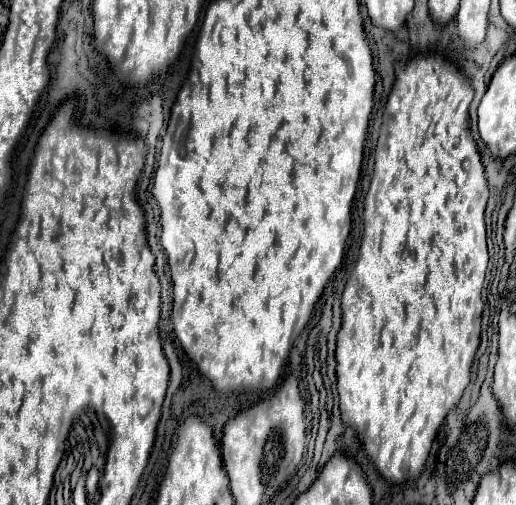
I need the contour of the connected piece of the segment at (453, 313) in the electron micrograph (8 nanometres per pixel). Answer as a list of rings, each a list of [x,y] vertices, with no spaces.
[[[416,54],[412,56],[410,60],[406,60],[404,64],[396,64],[394,66],[394,72],[396,72],[396,80],[394,80],[394,86],[390,90],[390,96],[388,96],[388,102],[384,106],[384,114],[382,116],[382,128],[380,128],[380,138],[378,138],[378,144],[376,144],[376,156],[374,156],[374,174],[372,174],[372,180],[370,180],[370,190],[364,198],[364,236],[362,236],[362,244],[360,244],[360,256],[356,260],[356,266],[346,282],[346,288],[342,292],[342,328],[338,332],[338,348],[336,348],[336,376],[338,376],[338,396],[340,396],[340,410],[342,410],[342,420],[344,424],[352,426],[356,432],[358,432],[358,438],[362,440],[364,444],[364,450],[366,454],[372,458],[374,466],[378,468],[378,472],[390,480],[390,482],[396,482],[396,484],[402,484],[406,480],[414,480],[420,476],[422,468],[424,468],[424,462],[428,458],[428,452],[430,452],[430,446],[432,446],[432,440],[440,428],[440,424],[444,422],[448,410],[452,410],[456,406],[456,402],[462,398],[464,394],[464,388],[468,386],[470,382],[470,366],[472,366],[472,360],[474,360],[474,354],[478,350],[478,344],[480,344],[480,322],[482,322],[482,308],[484,308],[484,302],[480,298],[480,292],[482,292],[482,284],[484,284],[484,276],[486,276],[486,264],[488,264],[488,248],[486,248],[486,224],[484,224],[484,210],[486,210],[486,202],[488,202],[488,184],[486,184],[486,176],[484,176],[484,166],[480,162],[480,154],[476,150],[476,144],[474,144],[474,138],[470,134],[470,128],[468,128],[468,108],[470,108],[470,102],[474,98],[474,90],[472,90],[472,84],[470,84],[470,78],[454,64],[450,64],[448,60],[436,56],[436,54]]]

